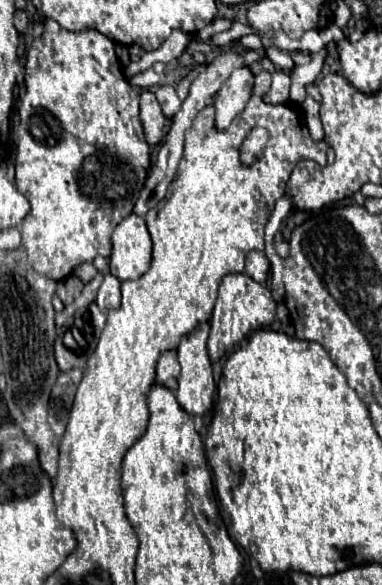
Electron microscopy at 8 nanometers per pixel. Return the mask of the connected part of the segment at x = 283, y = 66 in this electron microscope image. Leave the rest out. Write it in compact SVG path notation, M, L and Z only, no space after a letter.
M270 46L270 48L266 48L266 54L276 64L276 68L280 68L284 72L292 72L294 70L294 62L292 62L292 58L290 58L288 52L282 52L280 48Z

